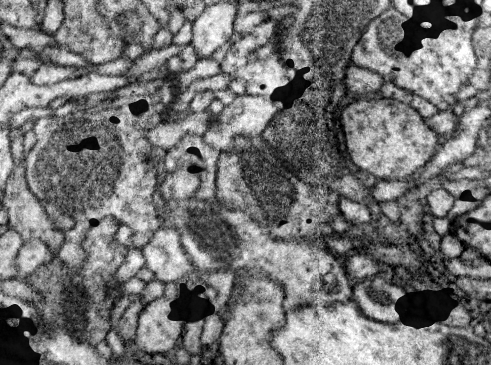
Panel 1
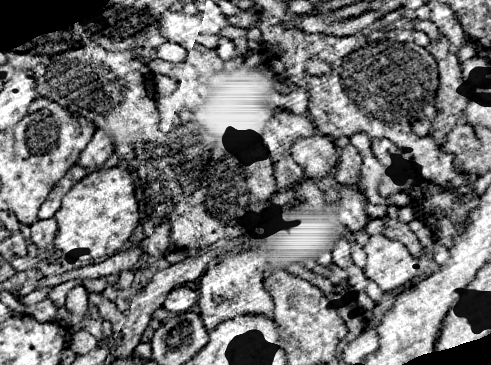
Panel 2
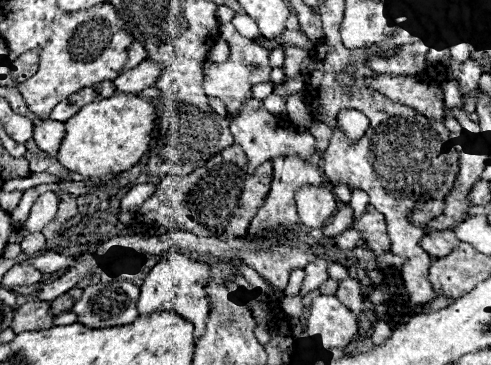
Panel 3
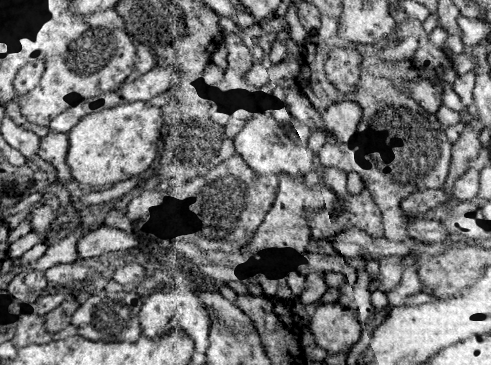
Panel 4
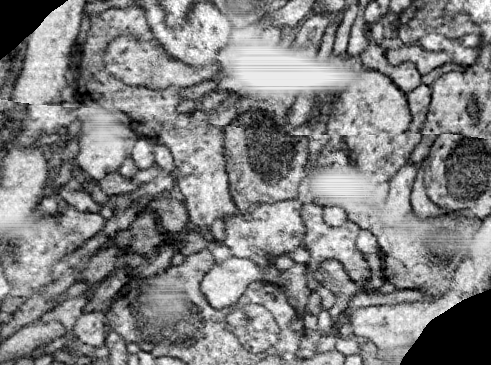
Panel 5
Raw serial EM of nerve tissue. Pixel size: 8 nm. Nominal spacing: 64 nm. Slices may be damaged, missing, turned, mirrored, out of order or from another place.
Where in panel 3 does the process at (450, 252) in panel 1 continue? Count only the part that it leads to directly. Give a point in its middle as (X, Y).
(35, 242)

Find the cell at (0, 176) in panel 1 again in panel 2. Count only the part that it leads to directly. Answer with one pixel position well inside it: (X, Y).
(448, 22)

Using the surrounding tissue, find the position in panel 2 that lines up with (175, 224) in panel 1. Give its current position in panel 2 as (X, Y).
(328, 178)

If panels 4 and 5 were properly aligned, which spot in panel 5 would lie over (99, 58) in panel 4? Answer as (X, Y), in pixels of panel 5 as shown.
(456, 174)

